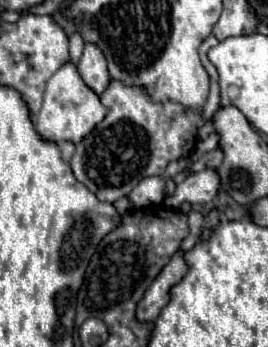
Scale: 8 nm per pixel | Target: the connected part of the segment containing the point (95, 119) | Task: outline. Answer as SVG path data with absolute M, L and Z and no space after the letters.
M68 61L46 83L44 103L42 103L40 113L34 117L34 127L36 127L38 135L46 141L80 143L106 117L106 113L108 113L108 109L100 103L98 95L84 85L76 65Z

